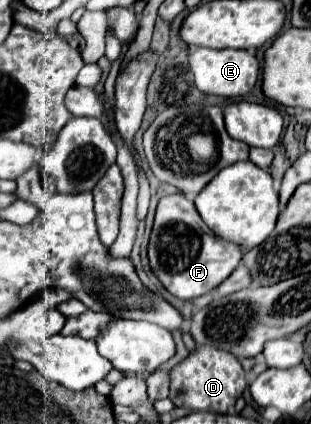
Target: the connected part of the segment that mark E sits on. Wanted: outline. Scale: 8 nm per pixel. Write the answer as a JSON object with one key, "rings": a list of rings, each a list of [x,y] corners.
{"rings":[[[195,48],[191,52],[191,70],[195,74],[195,86],[205,94],[235,98],[249,94],[259,80],[259,60],[247,50],[213,50],[213,48]]]}

